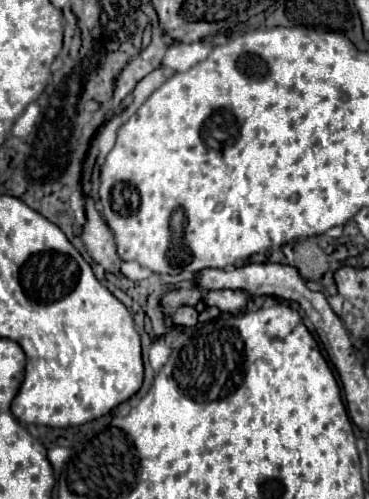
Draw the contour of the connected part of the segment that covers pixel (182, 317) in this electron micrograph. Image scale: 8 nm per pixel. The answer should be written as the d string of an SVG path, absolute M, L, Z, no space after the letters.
M179 307L173 313L173 323L179 327L193 327L197 323L197 311L195 307Z

